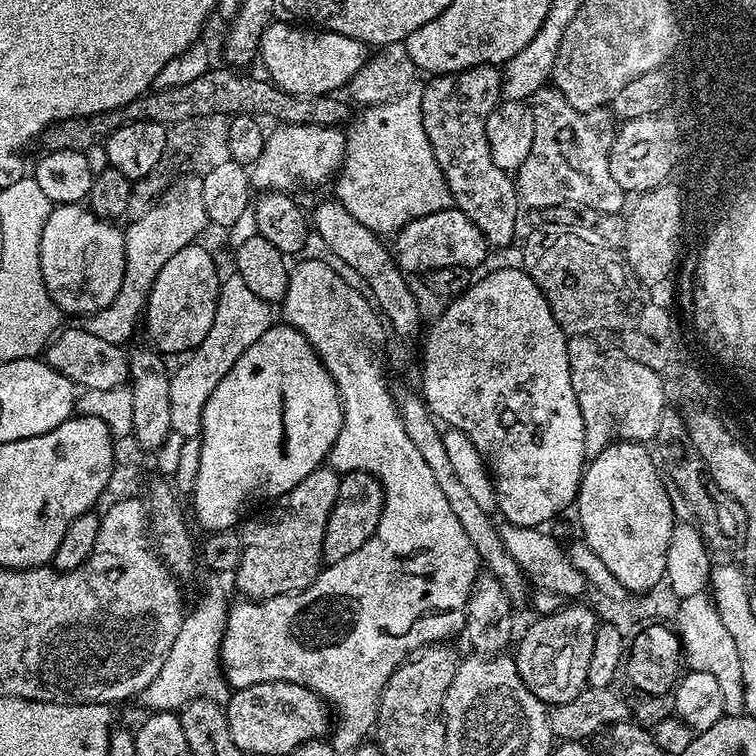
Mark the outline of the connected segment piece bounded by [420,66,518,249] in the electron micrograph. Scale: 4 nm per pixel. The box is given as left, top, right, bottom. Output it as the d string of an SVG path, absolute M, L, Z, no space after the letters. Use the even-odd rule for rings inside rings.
M485 66L467 68L461 72L446 72L431 77L428 85L423 85L422 126L426 126L426 138L430 138L430 146L434 150L434 158L438 158L438 166L446 178L446 186L452 195L452 204L474 222L488 244L493 249L504 248L512 240L516 232L516 195L515 179L507 171L500 169L491 157L490 143L487 142L486 122L502 100L502 72L499 67Z

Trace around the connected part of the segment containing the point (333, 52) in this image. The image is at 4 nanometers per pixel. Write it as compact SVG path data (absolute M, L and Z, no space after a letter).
M273 22L266 26L260 39L258 60L259 63L264 63L264 68L268 71L266 73L267 79L281 91L298 96L339 93L354 78L354 74L358 74L358 70L370 55L369 49L362 42L358 42L346 34L313 30L308 26L300 27L304 28L295 28L292 24L279 24L279 22Z

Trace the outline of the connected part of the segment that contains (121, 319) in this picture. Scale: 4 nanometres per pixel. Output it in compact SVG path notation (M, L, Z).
M199 175L188 176L180 185L169 187L160 197L160 201L149 212L142 214L142 218L131 221L127 225L129 228L123 229L126 270L122 286L114 302L110 302L110 306L102 310L93 312L83 321L82 327L105 342L127 345L136 319L139 321L145 311L148 291L152 286L150 274L158 274L162 266L169 262L178 250L182 250L184 242L197 243L192 236L192 230L198 230L198 214L202 212L206 212L206 206L202 206L202 179Z

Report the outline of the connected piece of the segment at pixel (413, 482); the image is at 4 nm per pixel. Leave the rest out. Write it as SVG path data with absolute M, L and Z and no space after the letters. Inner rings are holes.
M324 348L324 356L332 356L332 369L329 372L340 372L340 380L336 384L336 389L342 402L344 411L344 421L342 428L338 430L338 438L334 438L334 446L328 452L326 461L327 467L333 468L335 472L341 474L346 472L369 472L384 487L384 505L382 506L382 518L378 522L378 530L362 546L362 550L354 550L354 554L346 554L342 562L334 562L321 567L320 573L316 575L316 580L309 588L302 589L301 592L294 592L291 596L276 596L272 600L250 600L241 599L241 604L233 603L228 610L228 620L224 624L224 637L220 643L220 667L224 670L224 676L228 679L229 685L233 689L254 686L258 682L294 682L298 686L306 686L311 692L316 693L321 700L327 702L333 709L336 708L344 717L340 724L344 727L344 732L350 739L360 742L365 739L364 736L373 731L376 727L376 709L378 707L378 697L380 691L386 686L390 674L398 665L403 664L409 655L415 653L417 649L426 648L430 644L444 642L449 639L451 632L460 632L464 627L466 613L468 611L468 595L472 593L472 583L476 580L481 571L482 563L479 556L476 555L476 548L471 544L466 531L462 528L462 523L458 516L450 510L449 502L442 494L442 488L438 486L437 479L434 478L433 471L426 466L425 459L418 454L417 447L411 442L406 429L403 426L403 420L400 417L397 397L393 389L389 387L384 392L372 392L368 394L364 382L360 378L352 378L350 372L346 372L344 364L340 364L336 352L328 352Z

